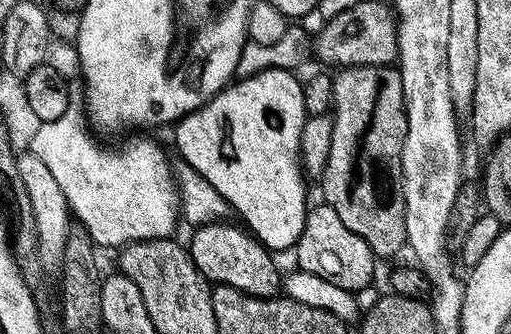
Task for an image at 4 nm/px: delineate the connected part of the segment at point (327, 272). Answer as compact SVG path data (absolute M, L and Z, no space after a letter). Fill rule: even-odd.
M327 205L313 206L309 210L300 239L294 248L294 256L298 262L299 270L314 273L342 289L357 293L369 286L372 274L376 271L378 260L373 255L370 245L358 237L358 233L350 233L346 229L342 217L334 213L334 209Z

